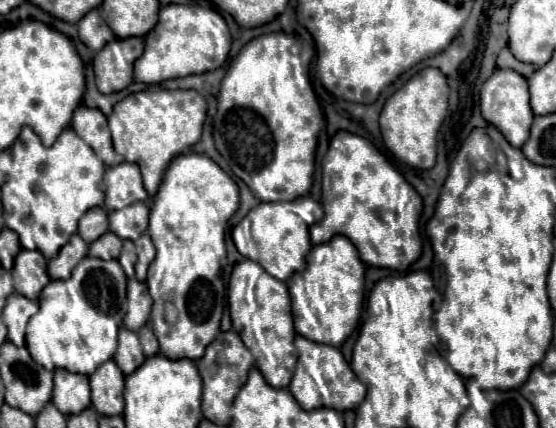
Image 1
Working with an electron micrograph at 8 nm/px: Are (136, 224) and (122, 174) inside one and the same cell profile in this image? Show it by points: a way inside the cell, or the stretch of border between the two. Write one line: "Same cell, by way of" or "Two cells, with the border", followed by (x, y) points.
Two cells, with the border (107, 211), (121, 210), (124, 209), (126, 206), (131, 206), (134, 202), (148, 202)

